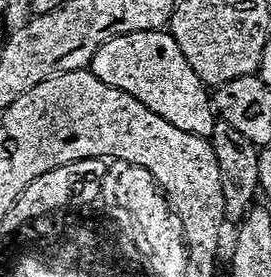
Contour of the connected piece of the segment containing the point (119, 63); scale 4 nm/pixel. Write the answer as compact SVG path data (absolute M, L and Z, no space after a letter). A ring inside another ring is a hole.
M168 29L127 32L123 36L115 36L98 48L93 59L89 61L88 69L96 78L103 80L103 84L107 84L111 88L119 88L123 92L135 96L135 100L139 100L139 104L151 108L151 112L163 116L163 120L175 124L175 128L183 128L183 132L191 132L200 138L210 139L212 137L215 111L210 91L201 78L195 76L195 68L191 68L191 64L187 64L187 56L183 56L183 52L179 52L179 44L175 44Z

